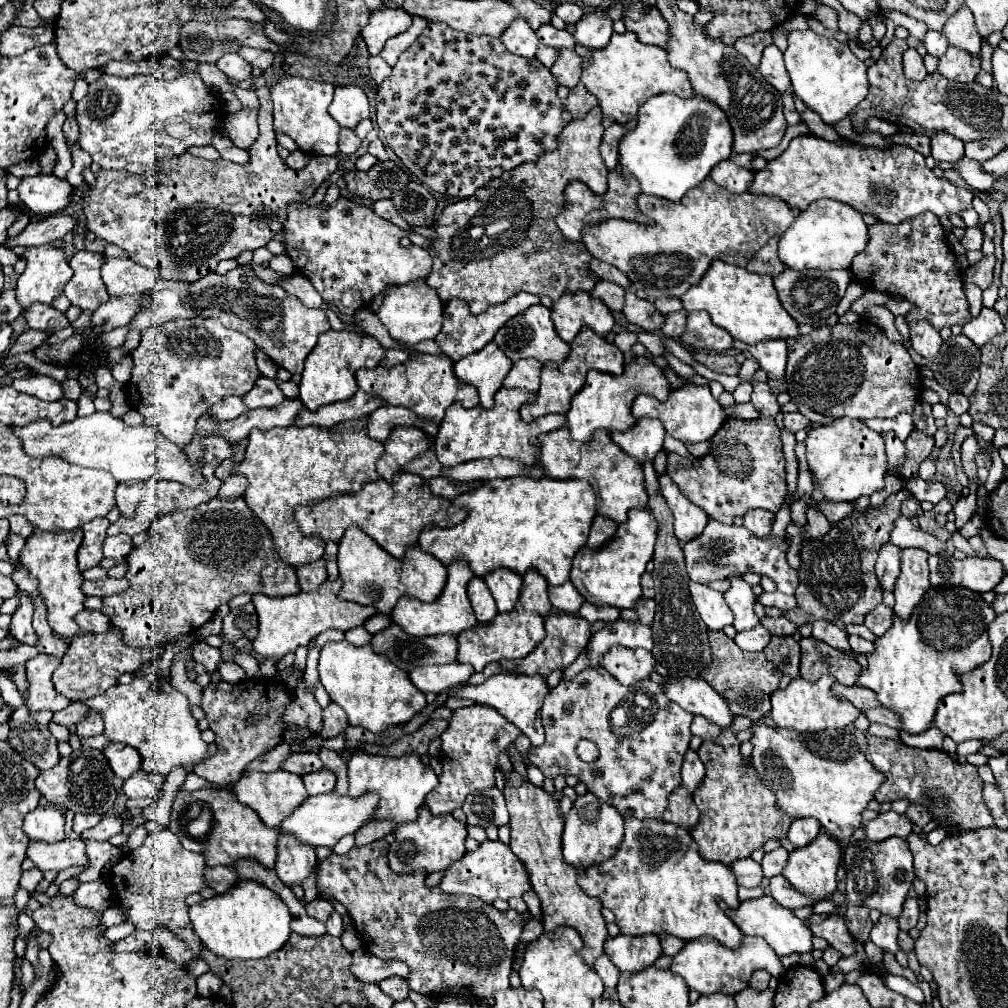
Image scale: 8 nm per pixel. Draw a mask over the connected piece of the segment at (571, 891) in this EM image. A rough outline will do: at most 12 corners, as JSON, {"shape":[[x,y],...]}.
{"shape":[[506,780],[510,848],[540,898],[544,932],[576,928],[584,962],[606,954],[600,900],[562,858],[558,800]]}

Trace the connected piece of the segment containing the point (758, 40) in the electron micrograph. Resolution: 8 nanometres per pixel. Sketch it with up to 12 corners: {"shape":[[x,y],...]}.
{"shape":[[770,31],[738,39],[734,47],[758,67],[765,45],[772,43]]}

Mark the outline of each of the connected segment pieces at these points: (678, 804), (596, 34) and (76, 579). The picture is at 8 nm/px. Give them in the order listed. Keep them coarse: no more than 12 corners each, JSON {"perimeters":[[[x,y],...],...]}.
{"perimeters":[[[680,786],[662,814],[664,822],[692,830],[698,808]],[[602,12],[584,14],[574,38],[602,50],[612,36],[612,20]],[[82,530],[34,532],[20,564],[56,636],[80,632]]]}

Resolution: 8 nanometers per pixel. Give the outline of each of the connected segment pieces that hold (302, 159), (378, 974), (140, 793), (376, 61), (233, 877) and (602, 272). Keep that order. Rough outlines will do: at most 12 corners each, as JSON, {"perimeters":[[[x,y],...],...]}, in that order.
{"perimeters":[[[300,150],[288,156],[288,168],[302,170],[310,160]],[[366,948],[352,952],[352,974],[358,980],[382,982],[408,976],[402,962],[382,962]],[[140,770],[124,782],[128,798],[154,798],[162,776]],[[372,56],[368,66],[376,84],[392,74],[380,56]],[[206,868],[210,888],[224,894],[240,882],[234,868]],[[592,260],[594,274],[622,288],[630,286],[628,276],[616,266]]]}

